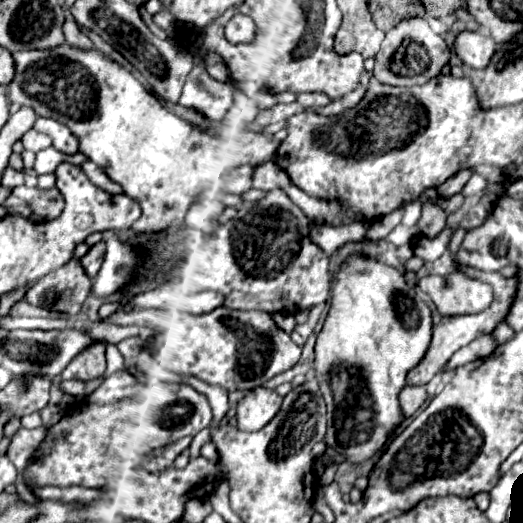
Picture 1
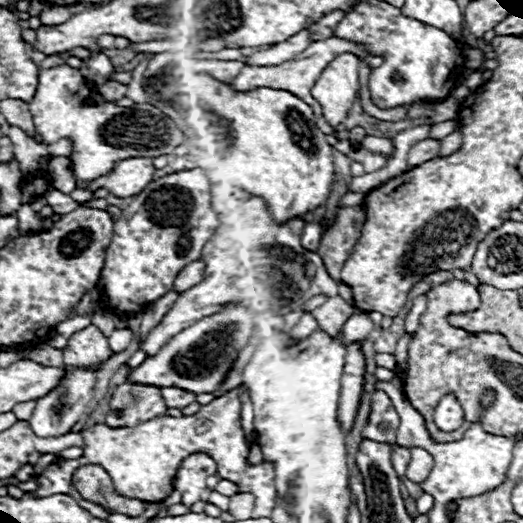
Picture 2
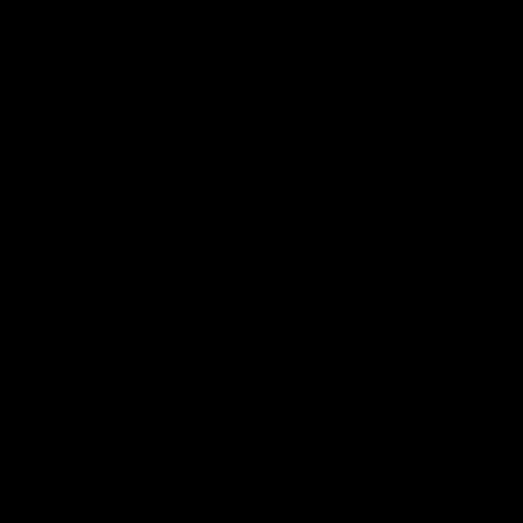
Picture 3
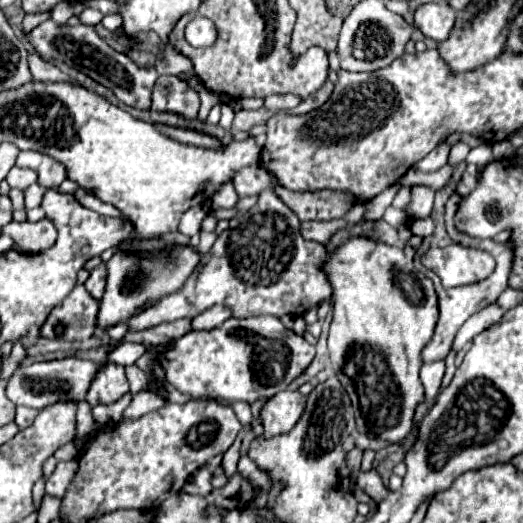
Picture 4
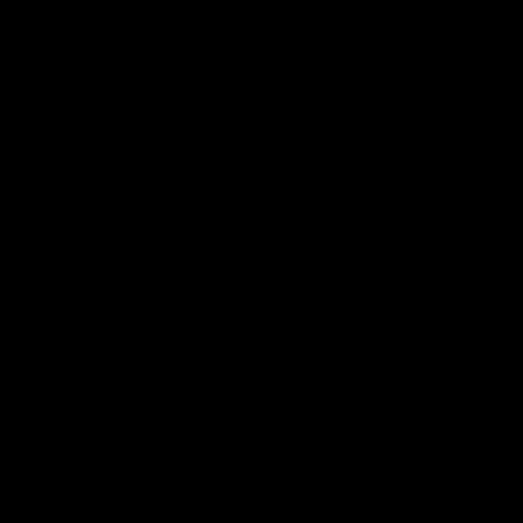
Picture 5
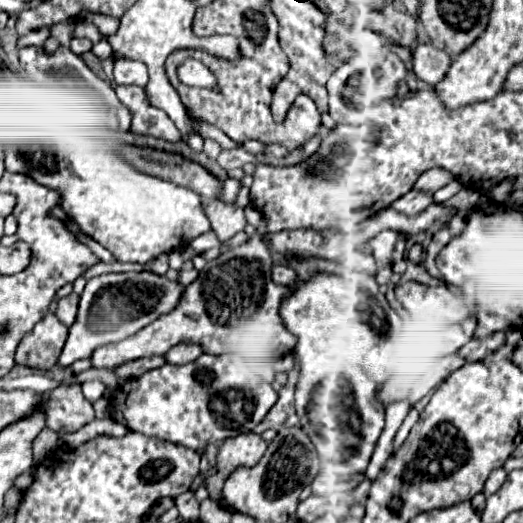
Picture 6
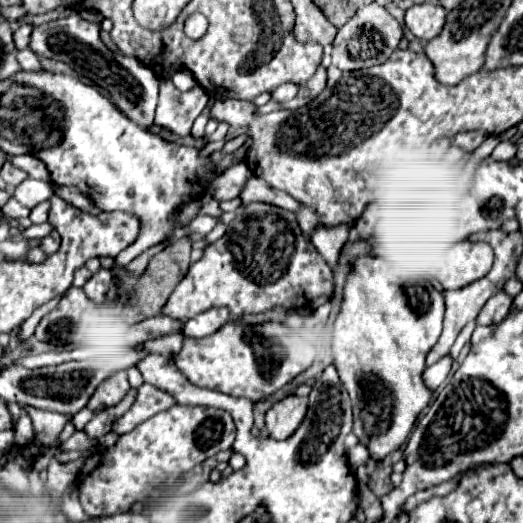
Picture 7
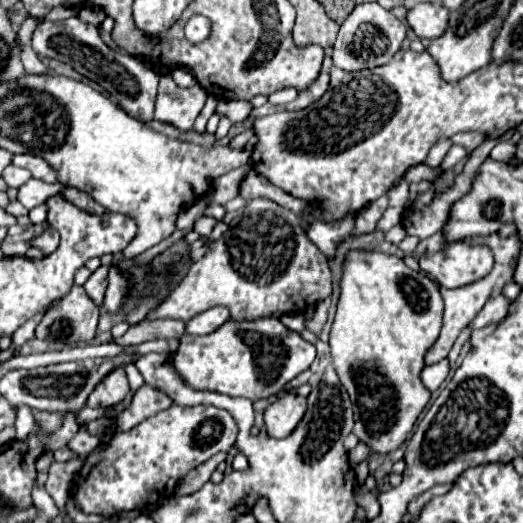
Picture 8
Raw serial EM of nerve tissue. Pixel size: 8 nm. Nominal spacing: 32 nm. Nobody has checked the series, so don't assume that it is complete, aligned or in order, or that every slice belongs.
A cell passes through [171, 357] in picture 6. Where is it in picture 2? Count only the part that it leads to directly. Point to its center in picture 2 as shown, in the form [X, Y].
[187, 277]

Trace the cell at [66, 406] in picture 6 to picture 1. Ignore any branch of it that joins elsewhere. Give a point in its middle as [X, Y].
[91, 364]

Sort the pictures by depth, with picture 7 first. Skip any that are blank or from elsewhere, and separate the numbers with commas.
7, 8, 1, 4, 2, 6

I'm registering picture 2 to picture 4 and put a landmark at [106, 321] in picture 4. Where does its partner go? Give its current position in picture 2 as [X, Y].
[143, 372]

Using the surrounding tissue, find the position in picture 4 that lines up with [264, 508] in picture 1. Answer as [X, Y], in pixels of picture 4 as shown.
[307, 510]

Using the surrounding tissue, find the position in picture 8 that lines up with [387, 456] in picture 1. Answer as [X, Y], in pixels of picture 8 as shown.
[419, 436]

